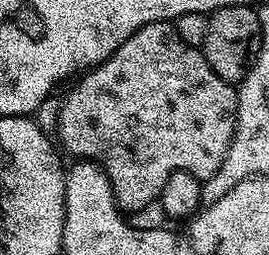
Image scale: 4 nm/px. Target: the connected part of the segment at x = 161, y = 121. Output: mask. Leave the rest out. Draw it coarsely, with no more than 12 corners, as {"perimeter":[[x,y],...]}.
{"perimeter":[[170,21],[60,101],[122,213],[223,166],[236,87]]}

